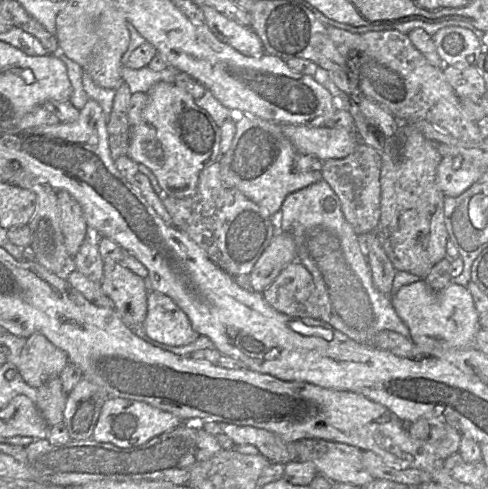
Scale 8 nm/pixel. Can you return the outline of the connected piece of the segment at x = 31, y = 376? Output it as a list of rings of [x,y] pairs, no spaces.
[[[34,333],[21,350],[17,370],[29,386],[37,389],[48,380],[59,377],[68,362],[63,350],[44,335]]]

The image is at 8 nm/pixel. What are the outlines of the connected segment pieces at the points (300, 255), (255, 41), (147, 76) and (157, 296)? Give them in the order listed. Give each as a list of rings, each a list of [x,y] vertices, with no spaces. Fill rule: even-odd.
[[[321,179],[288,194],[273,217],[276,231],[293,237],[296,259],[312,276],[317,291],[314,319],[328,323],[362,345],[373,346],[376,335],[383,330],[410,337],[409,328],[391,304],[390,294],[385,295],[374,287],[359,237],[345,219],[339,198],[326,181]]]
[[[199,6],[212,33],[222,42],[247,56],[264,53],[263,44],[250,27],[243,26],[210,6]]]
[[[148,66],[140,69],[131,69],[129,67],[121,67],[122,82],[128,84],[131,94],[145,93],[159,82],[174,83],[177,73],[181,71],[174,67],[168,66],[161,71],[153,71]]]
[[[152,290],[148,293],[147,314],[141,327],[152,340],[170,346],[188,345],[199,336],[171,298]]]

